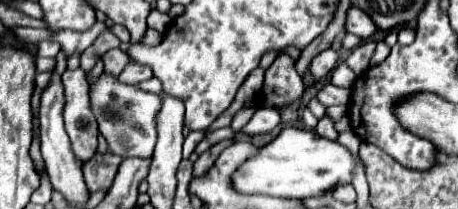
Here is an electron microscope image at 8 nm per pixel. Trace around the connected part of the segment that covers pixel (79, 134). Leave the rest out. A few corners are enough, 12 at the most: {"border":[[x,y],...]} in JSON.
{"border":[[66,70],[64,128],[80,164],[96,154],[98,124],[86,72]]}

